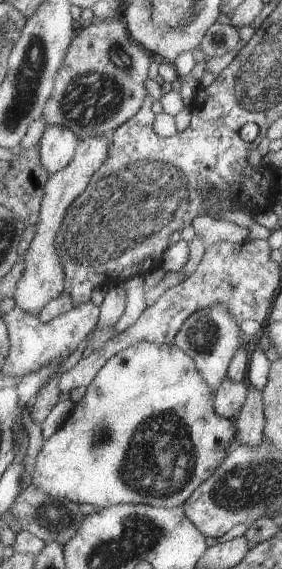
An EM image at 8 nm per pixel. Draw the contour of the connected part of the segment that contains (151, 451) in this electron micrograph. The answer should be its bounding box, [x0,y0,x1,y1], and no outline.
[32,342,236,510]

